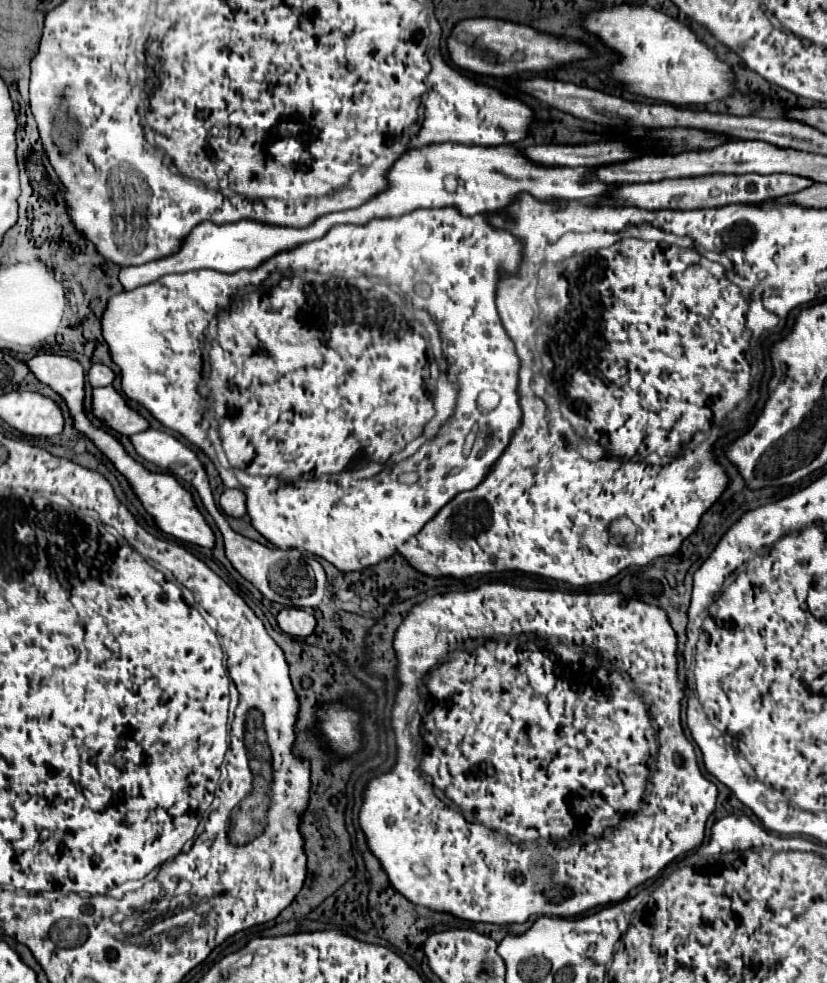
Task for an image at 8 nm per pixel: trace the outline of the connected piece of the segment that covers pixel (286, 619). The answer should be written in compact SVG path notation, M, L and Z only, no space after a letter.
M283 608L277 614L277 624L285 634L303 638L315 630L315 616L301 608Z

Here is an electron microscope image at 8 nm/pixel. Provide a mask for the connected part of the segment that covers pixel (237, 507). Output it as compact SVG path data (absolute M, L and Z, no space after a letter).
M239 488L225 490L221 494L221 508L227 516L243 516L245 514L245 494Z

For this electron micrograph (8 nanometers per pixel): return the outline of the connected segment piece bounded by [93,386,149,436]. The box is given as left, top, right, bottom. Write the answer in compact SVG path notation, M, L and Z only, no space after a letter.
M113 386L93 390L93 414L125 436L133 436L149 428L149 422L133 410Z

